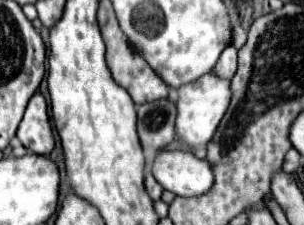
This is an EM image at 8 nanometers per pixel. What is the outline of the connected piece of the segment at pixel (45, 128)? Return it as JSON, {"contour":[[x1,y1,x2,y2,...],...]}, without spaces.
{"contour":[[34,93,24,119,18,127,18,139,30,153,48,155,54,149,54,135,48,119,48,105,42,93]]}

